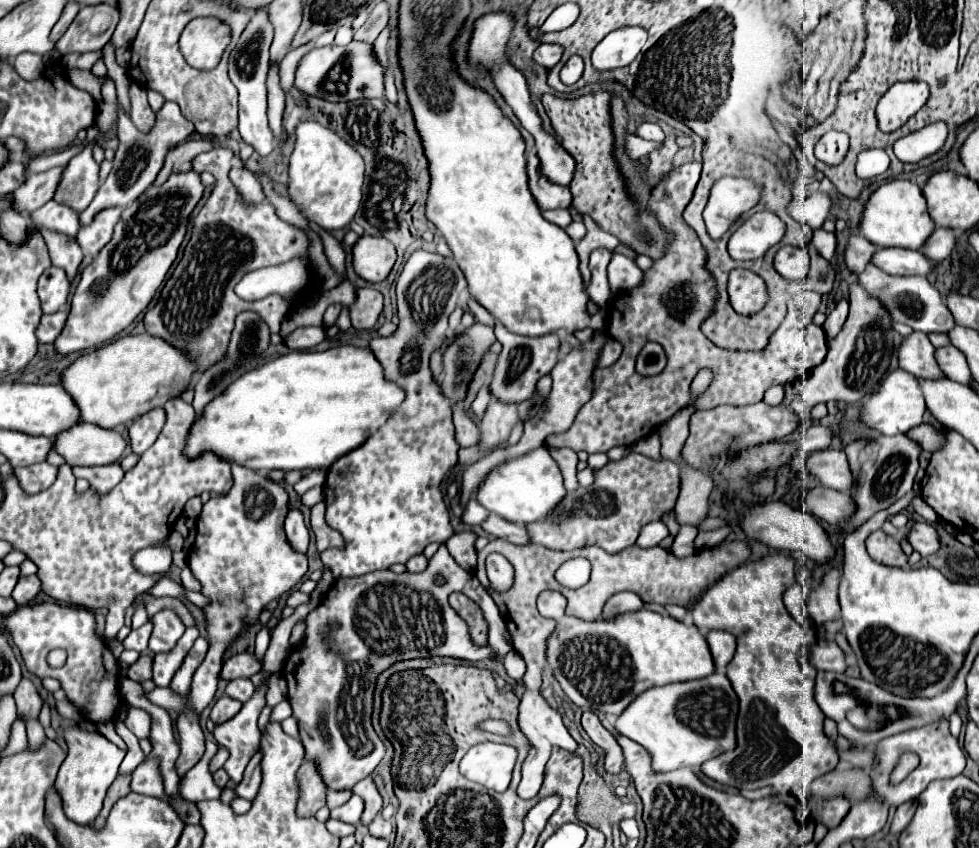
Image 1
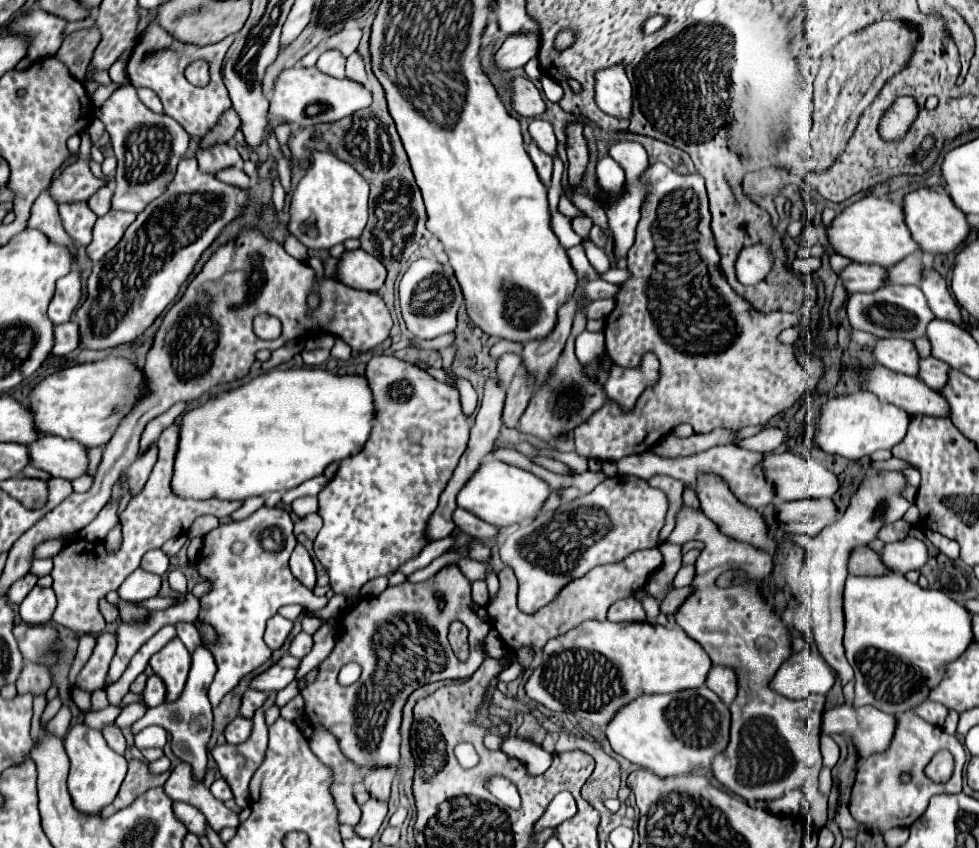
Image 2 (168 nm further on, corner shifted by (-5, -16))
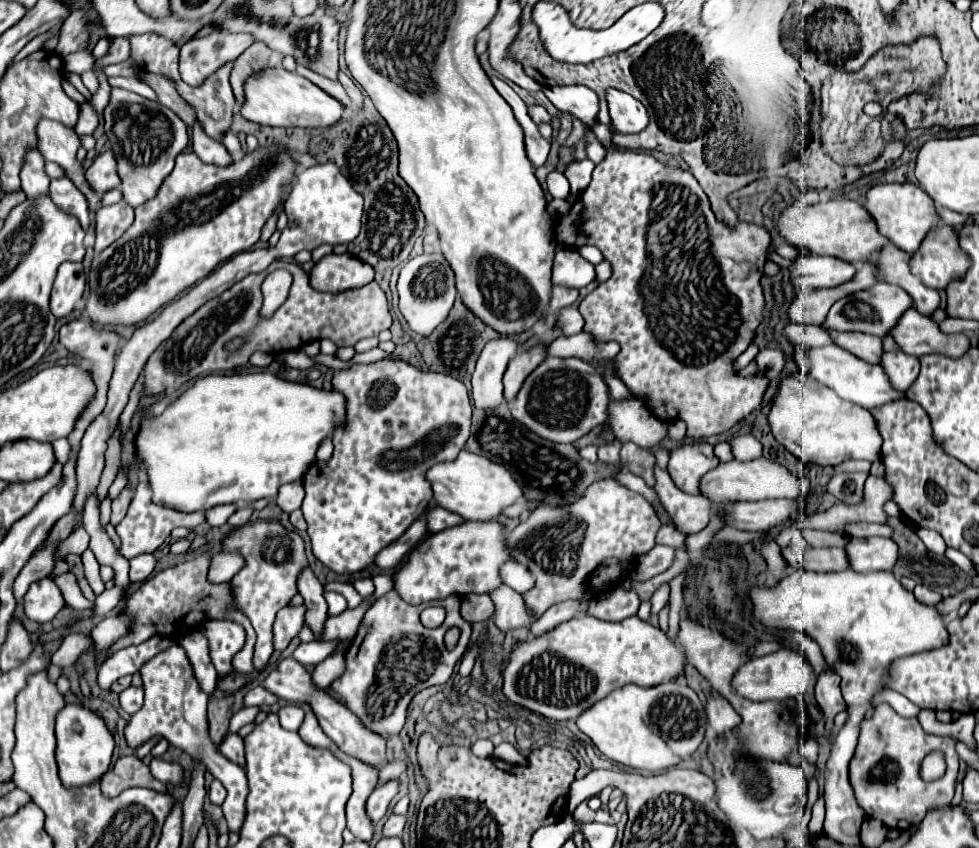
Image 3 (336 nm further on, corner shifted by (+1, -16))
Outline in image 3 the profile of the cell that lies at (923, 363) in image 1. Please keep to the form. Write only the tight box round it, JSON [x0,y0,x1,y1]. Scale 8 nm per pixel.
[830,332,882,364]

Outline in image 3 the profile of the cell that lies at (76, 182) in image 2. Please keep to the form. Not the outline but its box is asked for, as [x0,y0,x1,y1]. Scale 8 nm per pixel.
[84,152,120,194]

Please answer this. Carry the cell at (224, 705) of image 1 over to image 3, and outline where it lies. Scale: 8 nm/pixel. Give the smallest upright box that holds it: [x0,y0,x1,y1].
[218,732,244,766]

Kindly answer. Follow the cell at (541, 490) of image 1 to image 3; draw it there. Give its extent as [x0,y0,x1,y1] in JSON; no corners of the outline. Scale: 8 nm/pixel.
[426,450,524,522]

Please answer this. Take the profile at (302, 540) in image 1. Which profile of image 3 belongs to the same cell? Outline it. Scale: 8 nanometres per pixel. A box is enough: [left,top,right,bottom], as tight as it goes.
[298,568,326,638]

